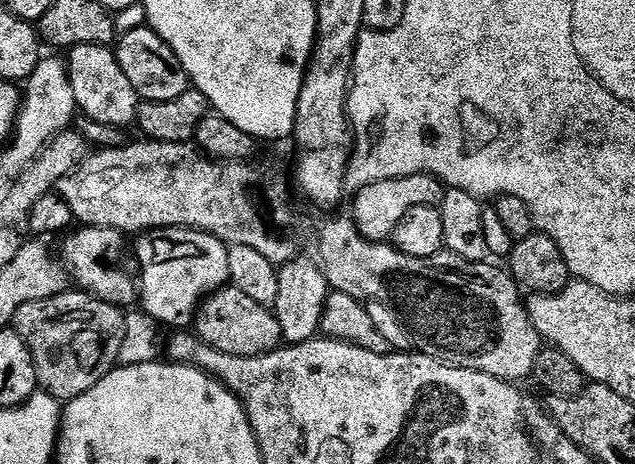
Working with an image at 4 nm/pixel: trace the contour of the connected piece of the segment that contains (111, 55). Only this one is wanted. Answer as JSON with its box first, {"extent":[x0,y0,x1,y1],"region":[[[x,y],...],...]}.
{"extent":[68,45,140,128],"region":[[[80,45],[69,48],[68,55],[70,84],[78,111],[86,114],[92,122],[103,123],[106,127],[133,128],[138,118],[140,100],[136,89],[132,89],[132,81],[124,77],[117,54],[110,47]]]}

